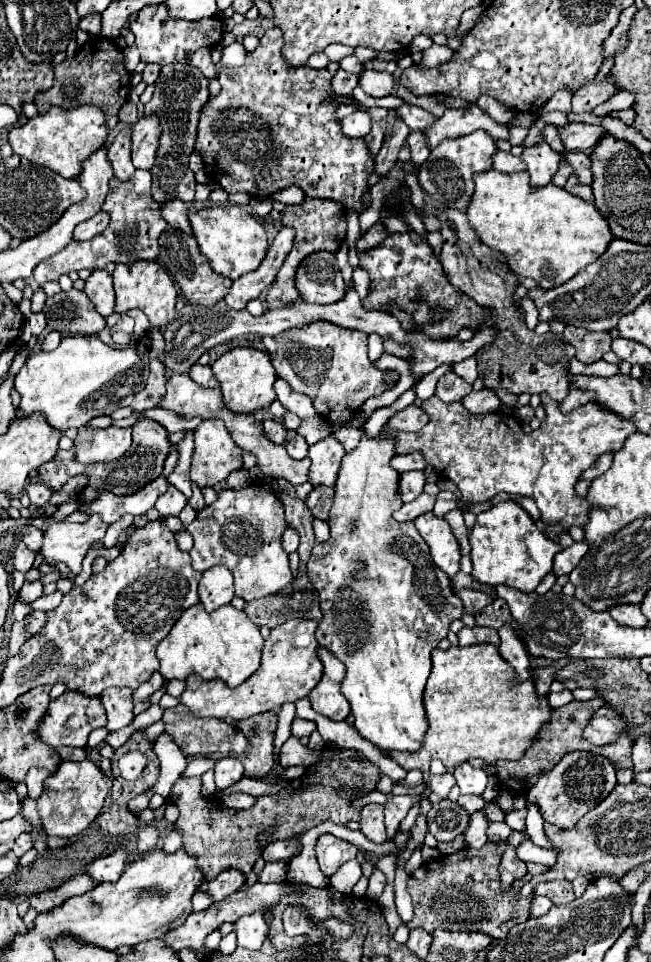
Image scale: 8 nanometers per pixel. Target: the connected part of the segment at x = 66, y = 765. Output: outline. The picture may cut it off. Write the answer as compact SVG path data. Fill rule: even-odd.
M91 760L61 762L57 772L45 780L43 794L37 798L37 810L45 832L49 836L61 838L73 838L81 834L101 812L107 792L109 792L107 778Z

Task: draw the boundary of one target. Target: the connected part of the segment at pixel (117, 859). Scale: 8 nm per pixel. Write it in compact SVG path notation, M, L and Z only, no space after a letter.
M119 848L117 852L109 854L109 856L103 856L103 858L97 858L95 862L91 862L87 866L87 874L91 876L91 880L95 884L103 884L103 882L117 882L125 870L125 864L127 860L131 860L129 852Z

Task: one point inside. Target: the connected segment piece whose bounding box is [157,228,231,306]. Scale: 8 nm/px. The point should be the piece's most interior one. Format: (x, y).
(180, 255)

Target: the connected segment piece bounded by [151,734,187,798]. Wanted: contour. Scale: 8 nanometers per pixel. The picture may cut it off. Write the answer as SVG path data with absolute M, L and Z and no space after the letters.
M161 734L155 742L155 754L161 762L161 776L157 780L157 784L151 788L155 794L167 798L175 780L183 774L183 770L187 768L187 758L183 756L183 752L179 750L177 742L169 736L169 734Z

